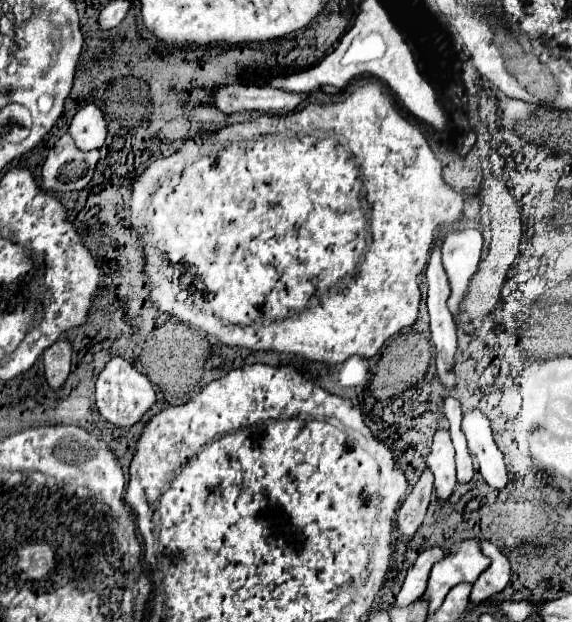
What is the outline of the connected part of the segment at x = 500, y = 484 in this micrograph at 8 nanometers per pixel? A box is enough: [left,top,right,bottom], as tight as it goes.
[462,410,508,488]

